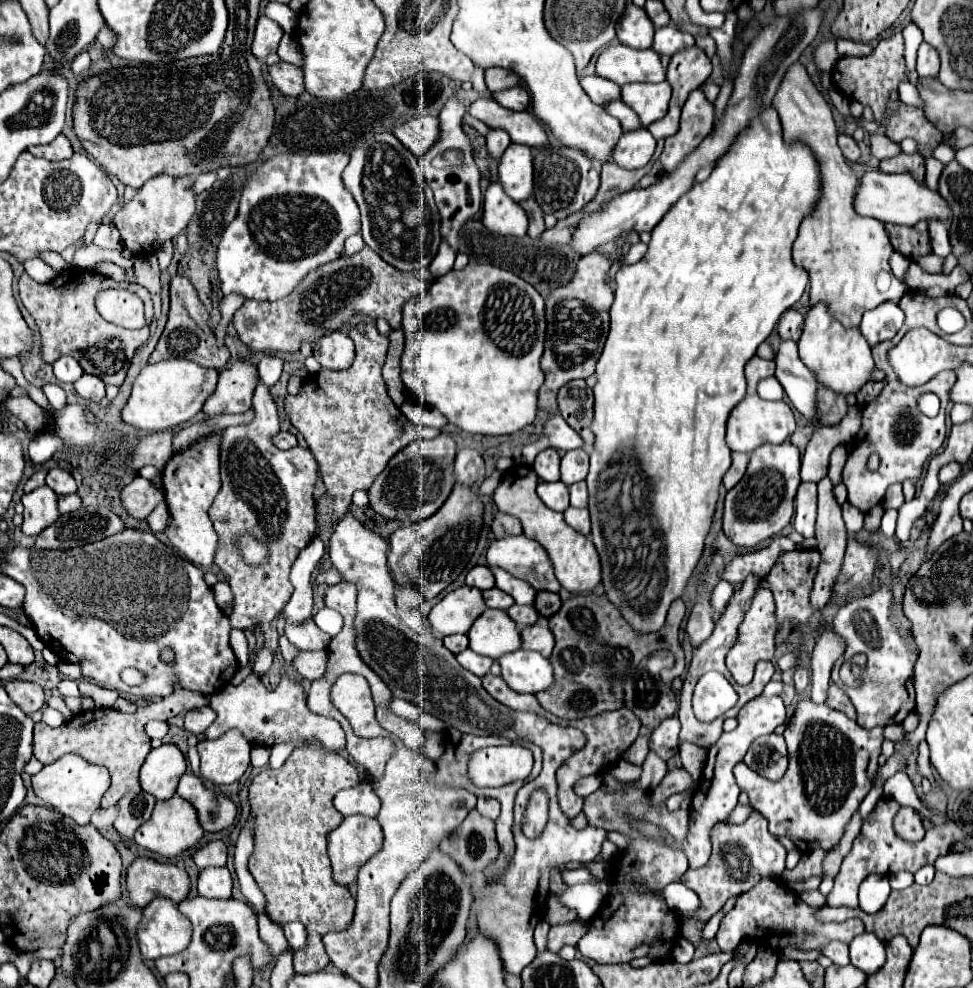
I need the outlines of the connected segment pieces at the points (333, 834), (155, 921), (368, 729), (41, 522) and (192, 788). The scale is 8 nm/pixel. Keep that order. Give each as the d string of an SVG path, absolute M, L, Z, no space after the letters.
M369 816L343 818L343 822L335 830L331 830L327 836L327 850L329 850L329 858L331 858L331 868L333 868L333 880L343 886L357 882L359 868L373 854L377 854L377 850L381 850L381 846L383 846L383 832L375 818L369 818Z
M155 898L143 908L143 920L137 928L143 958L157 960L177 954L189 946L191 936L193 928L189 918L169 898Z
M341 674L331 688L333 706L349 720L353 732L361 738L383 736L375 718L375 706L369 684L357 674Z
M49 486L35 488L29 494L23 494L21 498L25 512L23 512L23 526L21 530L29 536L37 536L45 526L53 524L59 516L57 510L57 494Z
M195 774L181 776L177 794L197 808L199 822L207 832L219 832L231 826L235 820L235 804L227 796L217 796L211 790L207 790Z

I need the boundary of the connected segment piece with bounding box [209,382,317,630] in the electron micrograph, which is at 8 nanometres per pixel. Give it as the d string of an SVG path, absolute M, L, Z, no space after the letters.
M257 384L255 396L255 420L241 426L229 426L221 438L221 480L223 488L213 502L209 516L219 532L221 544L231 544L231 538L239 532L249 532L271 550L269 564L261 568L245 566L237 554L217 554L217 566L229 576L235 608L229 614L231 628L247 630L263 624L271 624L285 608L293 594L289 582L289 570L299 552L315 538L315 500L313 486L317 482L317 462L309 449L300 446L281 450L273 444L273 436L279 434L277 408L270 389Z

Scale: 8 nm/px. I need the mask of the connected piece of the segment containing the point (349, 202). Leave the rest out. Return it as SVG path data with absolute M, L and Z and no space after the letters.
M287 152L278 154L275 158L269 158L257 166L257 170L243 184L237 218L223 232L223 238L221 238L219 248L217 248L217 270L219 270L223 294L241 294L243 298L251 298L251 300L279 300L297 286L297 282L307 274L307 270L315 270L317 266L331 262L333 258L339 258L343 254L345 238L349 238L351 234L357 234L361 230L357 202L353 200L353 196L349 194L349 190L343 184L343 178L341 178L347 162L349 162L349 154L344 152Z

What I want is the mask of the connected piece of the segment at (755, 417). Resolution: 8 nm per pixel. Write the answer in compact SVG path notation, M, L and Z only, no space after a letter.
M753 356L745 366L745 378L747 378L747 394L745 398L731 410L727 420L727 446L733 452L753 452L761 444L781 444L795 432L795 416L787 402L769 402L761 400L757 394L757 384L763 378L769 378L775 374L775 362L773 360L761 360L759 356Z

